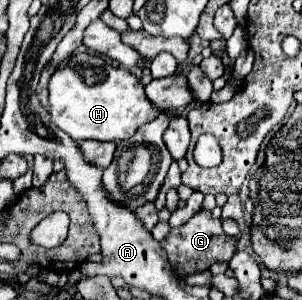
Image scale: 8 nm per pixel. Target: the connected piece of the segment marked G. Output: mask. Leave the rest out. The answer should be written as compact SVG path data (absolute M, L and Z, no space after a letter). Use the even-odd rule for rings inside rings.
M198 211L192 215L192 219L176 229L170 229L168 237L160 241L164 251L168 253L168 261L176 275L190 275L196 271L206 271L214 261L230 261L236 253L236 241L232 237L226 237L222 231L220 219L212 219L208 211Z

